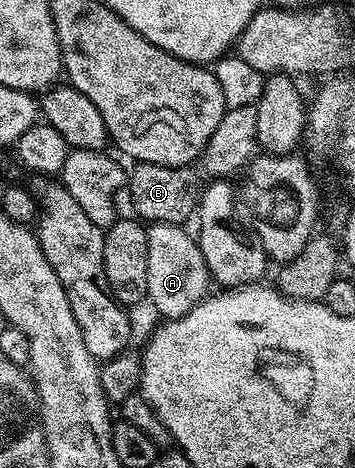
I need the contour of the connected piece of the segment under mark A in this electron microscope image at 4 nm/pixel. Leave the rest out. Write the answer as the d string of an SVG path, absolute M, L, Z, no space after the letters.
M152 223L146 227L148 237L148 293L146 299L162 314L163 320L178 319L193 309L201 299L205 299L212 287L210 270L204 261L204 253L200 253L198 240L193 234L186 232L185 226L177 223Z

